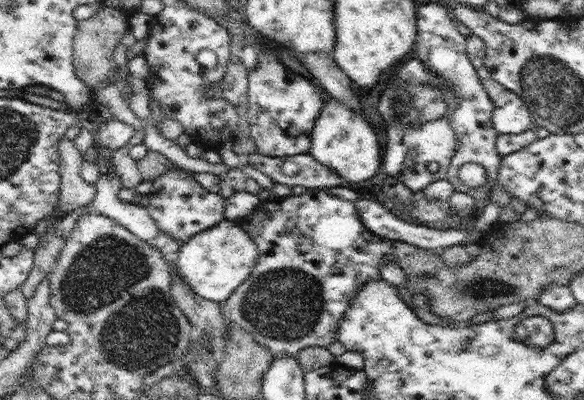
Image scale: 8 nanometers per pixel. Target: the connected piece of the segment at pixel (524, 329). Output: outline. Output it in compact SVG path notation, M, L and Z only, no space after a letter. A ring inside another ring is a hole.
M542 314L523 319L516 324L514 331L517 339L529 347L538 347L539 349L545 349L551 345L555 336L552 322Z

